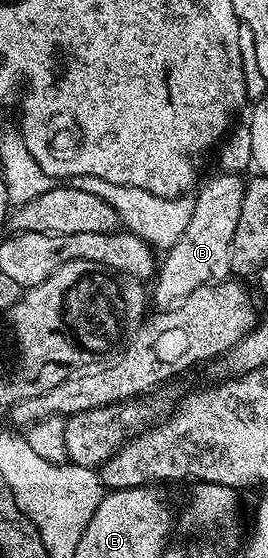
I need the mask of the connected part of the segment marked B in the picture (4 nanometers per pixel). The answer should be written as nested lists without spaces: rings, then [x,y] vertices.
[[[238,173],[217,174],[197,188],[192,221],[188,221],[184,237],[180,237],[180,241],[176,241],[176,245],[165,252],[163,259],[166,260],[163,263],[161,260],[157,268],[156,278],[153,280],[154,291],[152,287],[152,303],[153,306],[155,303],[155,308],[177,307],[196,289],[221,283],[230,275],[232,237],[236,233],[236,221],[240,221],[240,205],[244,201],[247,180]]]

